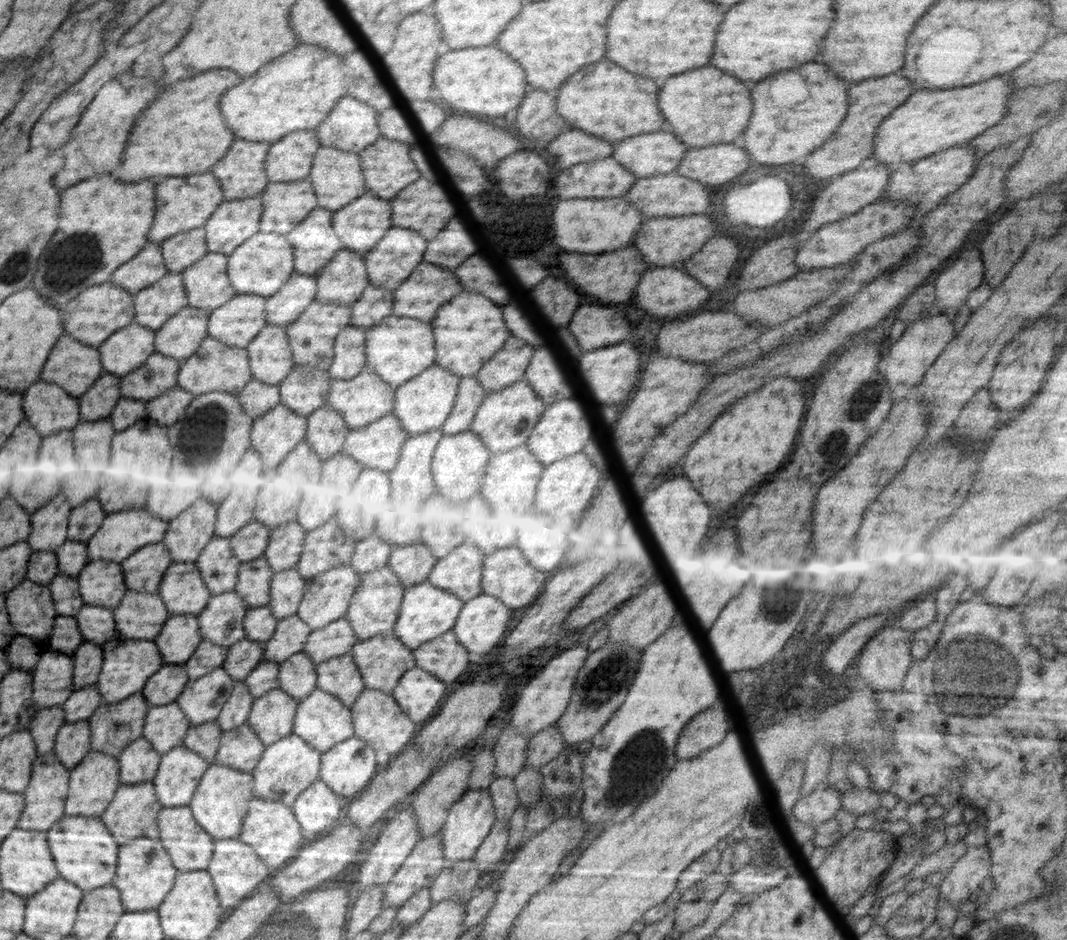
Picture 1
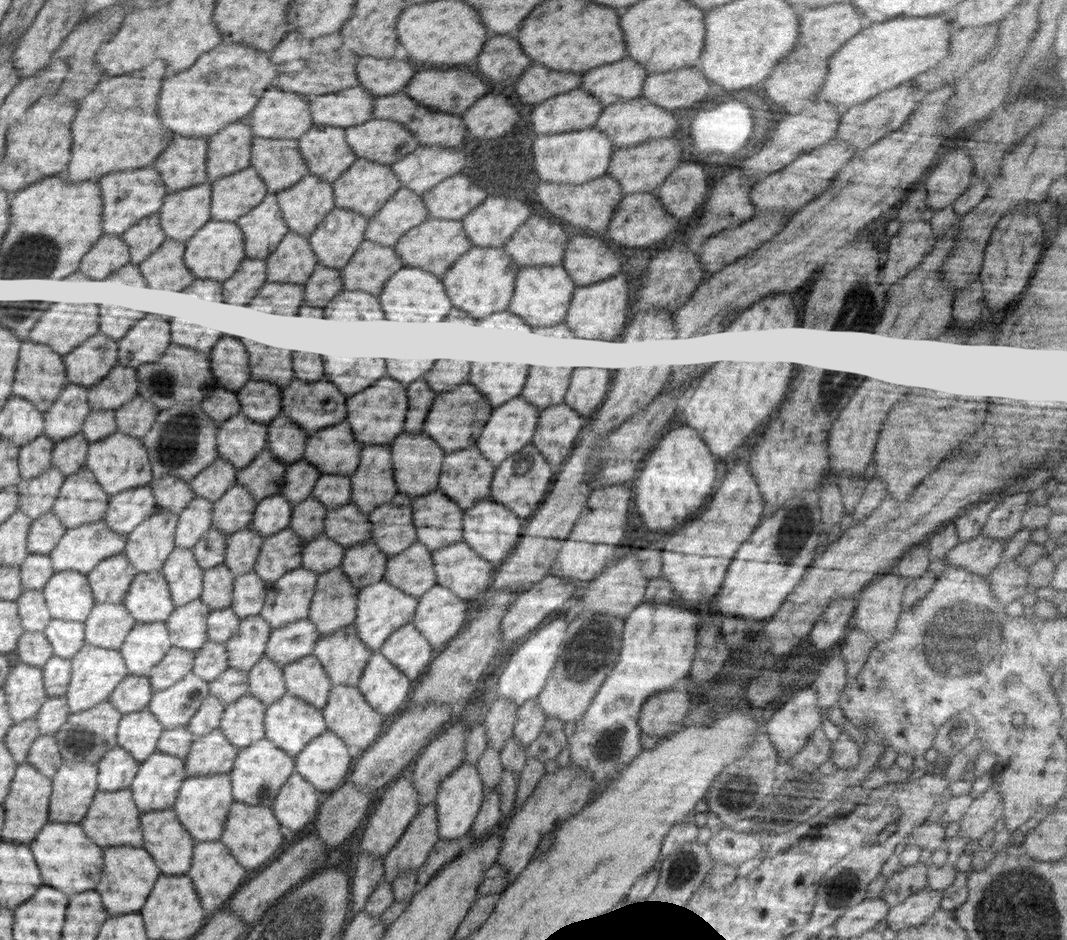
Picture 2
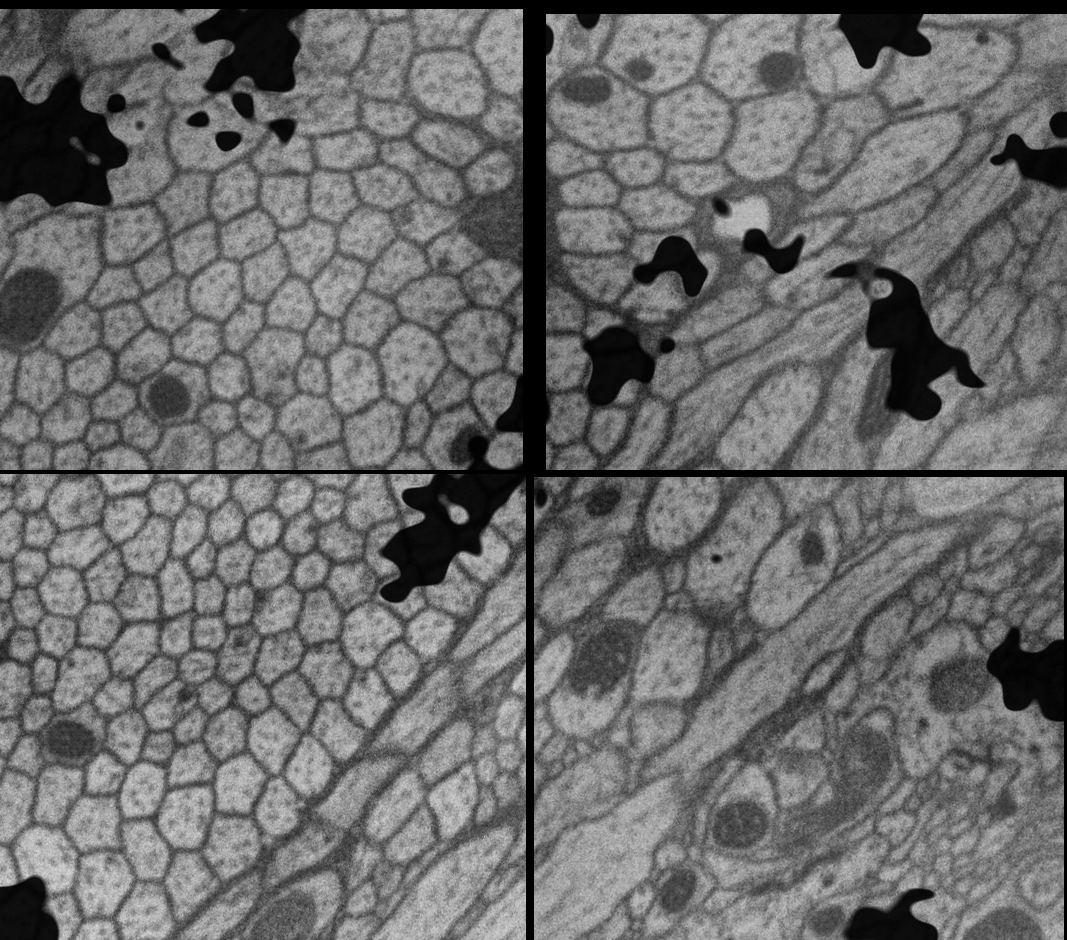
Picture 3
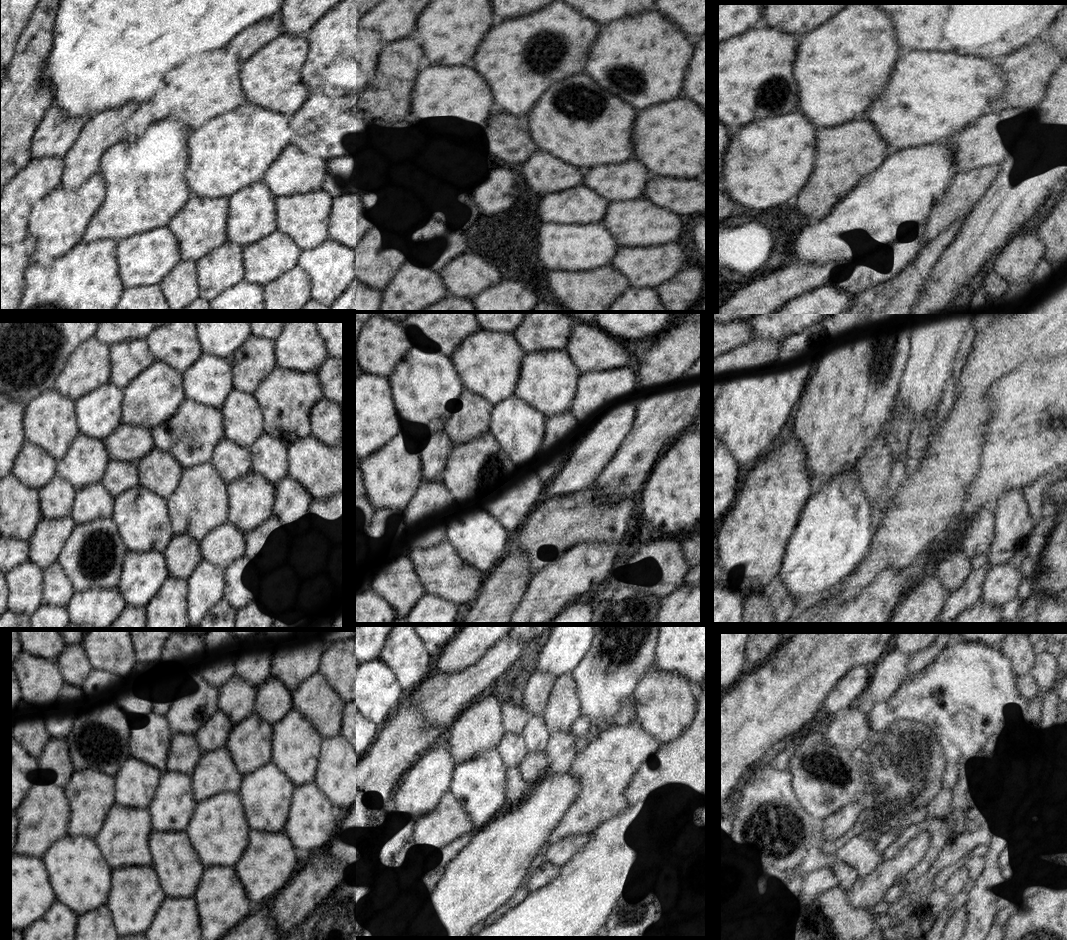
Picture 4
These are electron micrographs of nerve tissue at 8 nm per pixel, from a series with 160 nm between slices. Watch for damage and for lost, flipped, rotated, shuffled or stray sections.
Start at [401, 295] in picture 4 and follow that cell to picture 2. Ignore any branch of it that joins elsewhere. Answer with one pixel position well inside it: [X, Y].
[405, 209]

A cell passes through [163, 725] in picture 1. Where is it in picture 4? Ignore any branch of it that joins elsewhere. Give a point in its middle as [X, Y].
[151, 737]

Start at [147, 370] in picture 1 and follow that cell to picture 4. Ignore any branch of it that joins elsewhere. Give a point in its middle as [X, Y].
[127, 443]

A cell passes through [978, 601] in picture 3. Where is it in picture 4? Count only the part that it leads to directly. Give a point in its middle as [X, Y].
[982, 616]

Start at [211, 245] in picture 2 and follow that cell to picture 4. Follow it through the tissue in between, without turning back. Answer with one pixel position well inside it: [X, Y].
[221, 329]

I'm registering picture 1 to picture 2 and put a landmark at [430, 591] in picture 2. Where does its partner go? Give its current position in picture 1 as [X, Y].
[462, 599]

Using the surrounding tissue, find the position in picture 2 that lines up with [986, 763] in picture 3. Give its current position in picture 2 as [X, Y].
[985, 721]

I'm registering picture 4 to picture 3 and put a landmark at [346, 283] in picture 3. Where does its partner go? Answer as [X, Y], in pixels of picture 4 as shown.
[376, 304]

